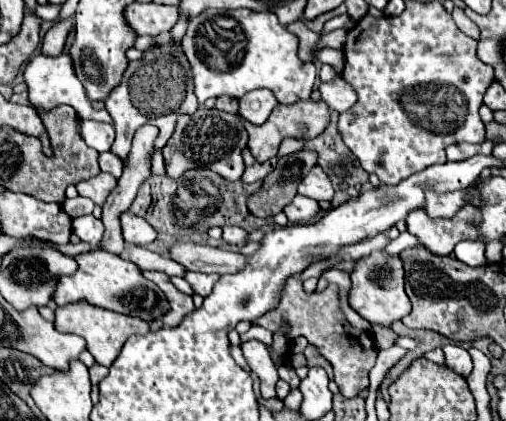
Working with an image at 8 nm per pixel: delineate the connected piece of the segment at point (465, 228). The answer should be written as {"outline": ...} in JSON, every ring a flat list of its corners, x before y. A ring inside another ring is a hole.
{"outline":[[463,205,453,219,431,219,425,209,415,209,407,215,407,231,419,237,419,243,435,255,449,255,455,243,475,239,477,223,479,211,475,205]]}

